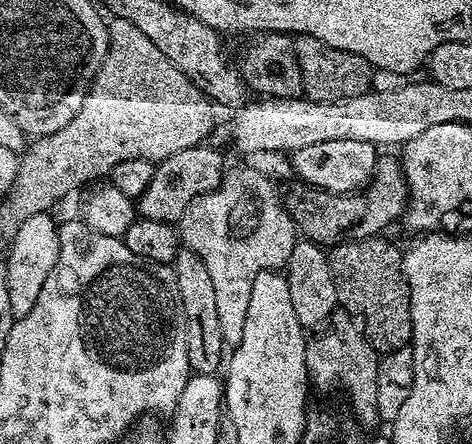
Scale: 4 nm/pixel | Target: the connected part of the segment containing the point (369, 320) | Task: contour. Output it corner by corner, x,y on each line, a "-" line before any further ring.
386,237
353,238
331,246
328,251
338,307
354,318
375,351
398,351
414,337
410,290
402,268
403,252

